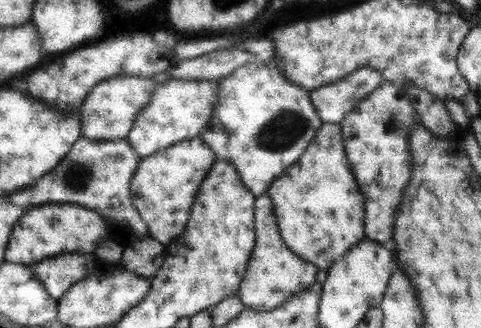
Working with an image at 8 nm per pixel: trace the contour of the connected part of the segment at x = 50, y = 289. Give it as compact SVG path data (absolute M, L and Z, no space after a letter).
M63 253L52 257L45 257L35 264L30 264L29 267L33 271L35 278L45 287L47 294L57 300L61 295L65 294L71 288L73 283L87 277L93 273L97 262L93 255L87 254L86 259L82 254Z

